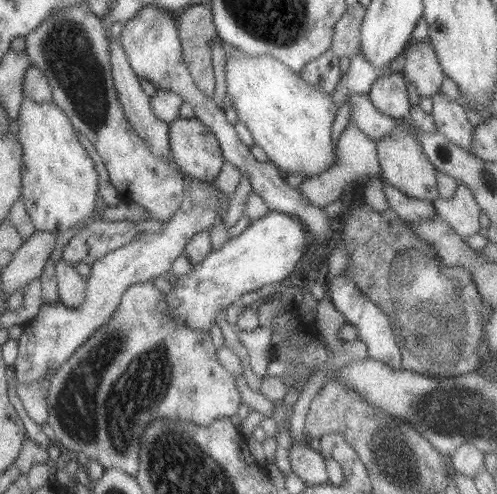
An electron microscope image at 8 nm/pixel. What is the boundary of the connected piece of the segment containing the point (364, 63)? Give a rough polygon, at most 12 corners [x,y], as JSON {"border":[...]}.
{"border":[[351,55],[349,67],[330,93],[339,107],[353,94],[367,94],[378,78],[365,56]]}

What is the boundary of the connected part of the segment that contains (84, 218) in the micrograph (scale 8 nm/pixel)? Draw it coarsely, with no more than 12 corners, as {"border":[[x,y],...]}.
{"border":[[22,98],[19,199],[35,231],[92,220],[97,172],[63,109]]}

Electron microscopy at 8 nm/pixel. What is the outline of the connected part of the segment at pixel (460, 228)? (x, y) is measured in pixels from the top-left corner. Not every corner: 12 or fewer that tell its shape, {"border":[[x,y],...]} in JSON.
{"border":[[459,182],[451,198],[430,203],[463,240],[481,233],[479,209]]}

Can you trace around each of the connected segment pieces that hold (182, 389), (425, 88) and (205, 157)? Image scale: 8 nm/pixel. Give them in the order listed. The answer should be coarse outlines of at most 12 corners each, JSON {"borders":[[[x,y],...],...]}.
{"borders":[[[153,279],[47,386],[64,452],[134,477],[153,418],[236,414],[209,332]],[[409,44],[402,75],[432,98],[445,78],[431,44]],[[199,120],[168,123],[177,168],[212,182],[224,163],[215,136]]]}

